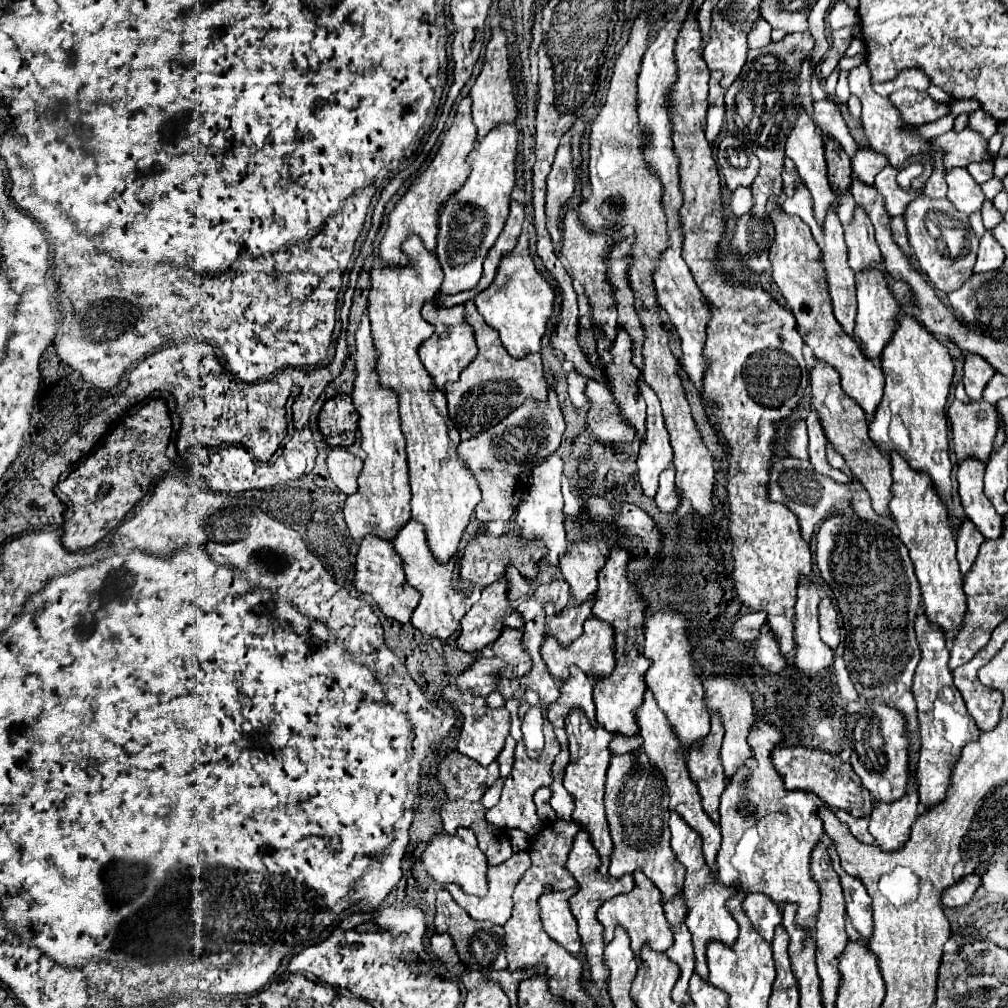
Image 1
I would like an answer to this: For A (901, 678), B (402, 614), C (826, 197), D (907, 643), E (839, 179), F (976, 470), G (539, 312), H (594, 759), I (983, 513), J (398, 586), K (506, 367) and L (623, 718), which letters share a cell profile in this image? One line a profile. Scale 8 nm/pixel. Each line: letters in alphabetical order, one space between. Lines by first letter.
A D
B J
C
E
F I
G
H
K
L

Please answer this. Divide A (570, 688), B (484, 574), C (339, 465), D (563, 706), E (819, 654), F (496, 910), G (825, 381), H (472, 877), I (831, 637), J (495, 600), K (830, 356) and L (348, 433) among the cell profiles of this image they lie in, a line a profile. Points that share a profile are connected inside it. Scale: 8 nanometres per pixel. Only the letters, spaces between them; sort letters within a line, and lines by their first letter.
A D
B
C
E
F
G
H
I
J
K
L

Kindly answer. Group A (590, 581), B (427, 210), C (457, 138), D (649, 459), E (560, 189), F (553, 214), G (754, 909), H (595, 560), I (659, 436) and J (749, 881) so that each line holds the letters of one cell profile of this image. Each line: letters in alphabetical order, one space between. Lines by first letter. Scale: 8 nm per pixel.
A H
B C
D I
E F
G
J

